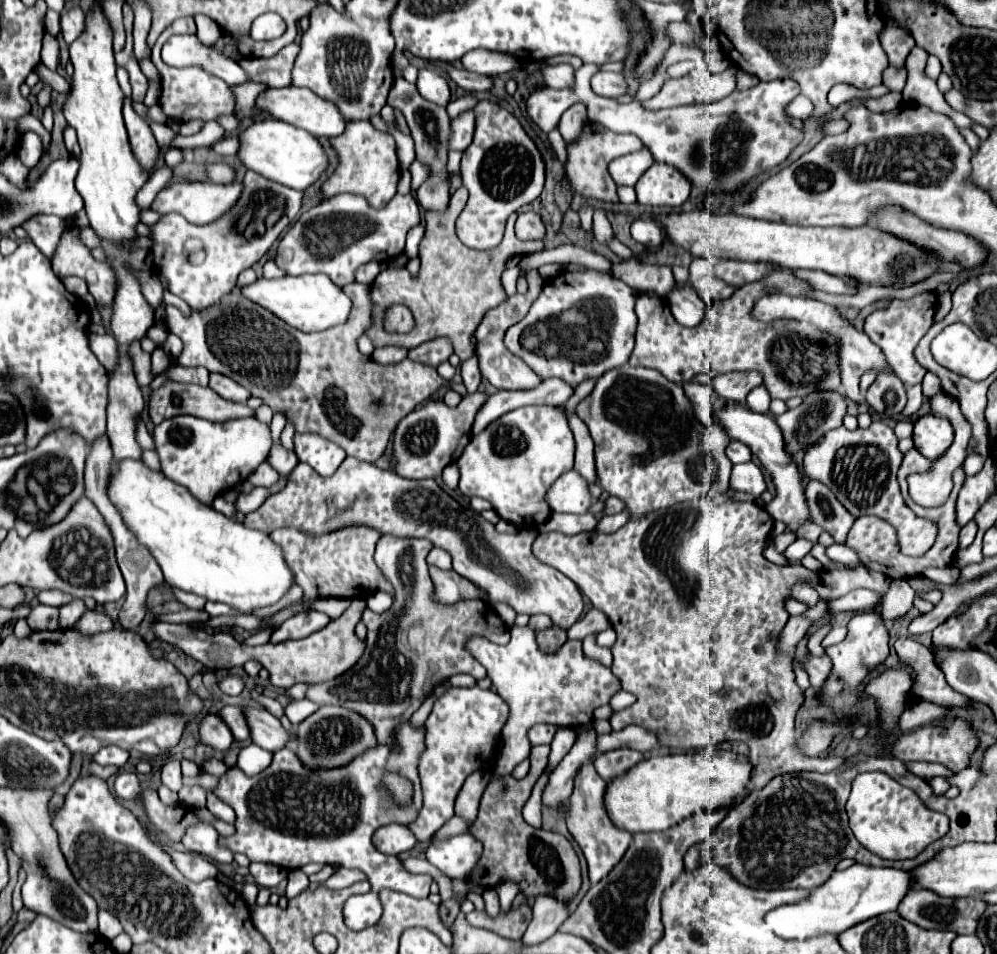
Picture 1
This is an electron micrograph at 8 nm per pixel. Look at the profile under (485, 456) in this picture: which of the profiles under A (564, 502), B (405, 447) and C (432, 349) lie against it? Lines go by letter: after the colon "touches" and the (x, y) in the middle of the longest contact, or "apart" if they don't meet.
A: touches (550, 486)
B: touches (464, 447)
C: apart

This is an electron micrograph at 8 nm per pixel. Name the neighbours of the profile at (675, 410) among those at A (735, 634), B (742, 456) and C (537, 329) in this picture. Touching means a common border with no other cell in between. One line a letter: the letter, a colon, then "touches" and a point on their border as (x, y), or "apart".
A: touches (631, 520)
B: touches (725, 452)
C: touches (610, 369)

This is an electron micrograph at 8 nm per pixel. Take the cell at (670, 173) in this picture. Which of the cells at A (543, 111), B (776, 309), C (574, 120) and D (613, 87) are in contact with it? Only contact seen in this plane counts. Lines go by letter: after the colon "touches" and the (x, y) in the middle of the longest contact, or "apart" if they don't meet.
A: touches (676, 168)
B: apart
C: apart
D: apart

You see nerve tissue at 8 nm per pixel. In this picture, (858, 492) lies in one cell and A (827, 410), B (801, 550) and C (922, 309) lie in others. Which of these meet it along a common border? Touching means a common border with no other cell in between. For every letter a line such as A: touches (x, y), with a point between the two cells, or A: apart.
A: touches (822, 436)
B: apart
C: apart

